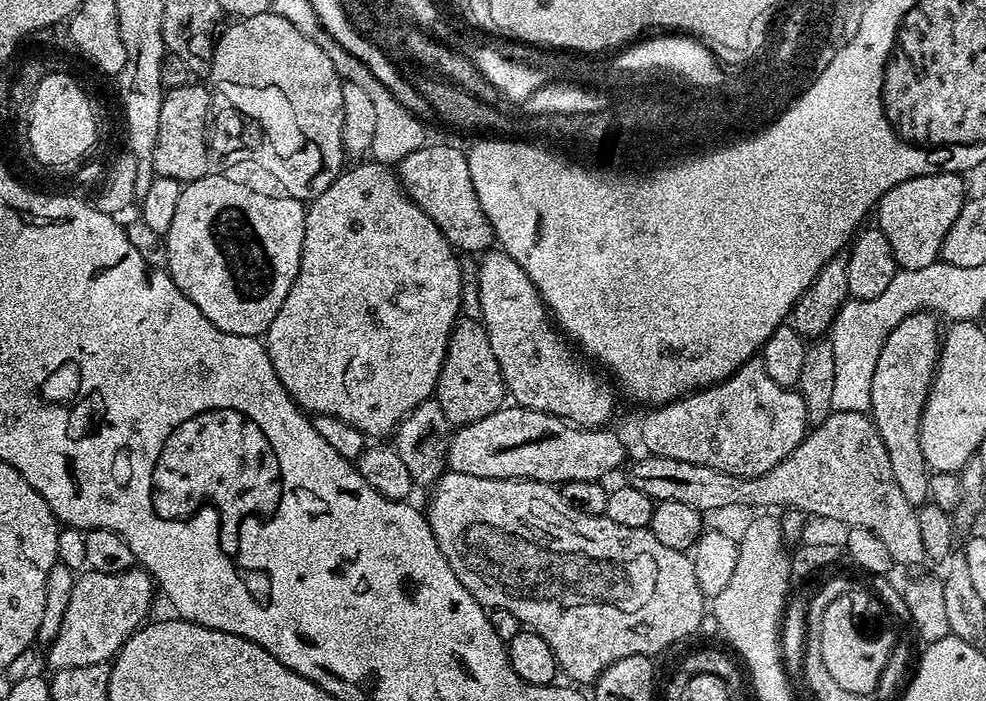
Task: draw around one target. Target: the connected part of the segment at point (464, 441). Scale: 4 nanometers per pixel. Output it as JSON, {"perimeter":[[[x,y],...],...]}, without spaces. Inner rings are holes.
{"perimeter":[[[502,406],[494,414],[486,414],[478,422],[461,424],[449,435],[447,467],[458,474],[474,474],[474,478],[514,478],[537,480],[543,484],[563,486],[572,480],[603,481],[624,460],[624,444],[609,430],[581,428],[560,416],[519,406]]]}

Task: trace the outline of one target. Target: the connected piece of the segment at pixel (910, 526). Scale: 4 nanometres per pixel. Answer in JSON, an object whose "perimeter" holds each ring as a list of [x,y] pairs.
{"perimeter":[[[833,410],[826,418],[826,422],[815,425],[805,435],[803,442],[795,448],[786,458],[782,458],[782,462],[778,462],[778,466],[774,466],[774,470],[766,470],[766,474],[758,474],[757,476],[735,476],[734,474],[726,474],[722,470],[714,470],[705,464],[695,464],[694,462],[682,462],[674,458],[666,458],[665,456],[653,456],[651,454],[641,455],[641,460],[629,470],[626,476],[627,483],[633,484],[638,490],[642,490],[642,494],[646,494],[653,502],[662,500],[673,500],[674,502],[682,502],[686,506],[694,506],[694,510],[698,510],[701,514],[709,514],[708,512],[720,512],[723,508],[736,508],[739,504],[745,504],[748,508],[756,508],[752,510],[776,510],[772,508],[780,508],[779,510],[787,510],[796,508],[799,512],[807,514],[809,517],[821,516],[822,518],[838,518],[838,522],[848,525],[849,528],[865,528],[874,534],[878,534],[878,538],[882,538],[882,543],[886,545],[886,550],[890,550],[893,565],[900,564],[920,564],[926,560],[926,555],[922,542],[922,530],[919,529],[919,518],[917,509],[906,498],[906,494],[902,494],[902,490],[898,486],[898,482],[894,482],[894,470],[890,466],[890,458],[886,454],[886,446],[882,442],[880,432],[876,429],[875,424],[865,413],[862,412],[838,412]]]}

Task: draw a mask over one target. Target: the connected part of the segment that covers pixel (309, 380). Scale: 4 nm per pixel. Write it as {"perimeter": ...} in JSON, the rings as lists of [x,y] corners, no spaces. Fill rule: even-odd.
{"perimeter":[[[380,163],[353,164],[356,165],[353,168],[345,167],[335,182],[307,205],[298,278],[294,278],[294,286],[290,286],[286,302],[282,302],[282,310],[278,310],[278,314],[274,314],[274,322],[270,322],[266,333],[266,347],[282,386],[305,413],[342,418],[342,422],[354,426],[365,437],[388,438],[384,436],[390,435],[399,426],[400,420],[406,419],[427,396],[429,399],[435,393],[442,362],[446,358],[448,339],[461,315],[460,291],[464,288],[464,280],[460,277],[460,264],[456,261],[457,253],[452,245],[437,224],[404,191],[397,173]]]}

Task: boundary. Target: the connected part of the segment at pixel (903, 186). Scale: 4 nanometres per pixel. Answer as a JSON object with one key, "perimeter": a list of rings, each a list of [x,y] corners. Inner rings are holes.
{"perimeter":[[[935,172],[918,178],[910,178],[906,182],[898,182],[898,186],[889,190],[876,205],[875,223],[882,230],[882,234],[886,234],[886,242],[890,242],[890,250],[894,250],[894,258],[901,269],[905,268],[911,273],[914,270],[922,270],[922,266],[930,266],[940,260],[946,230],[950,230],[950,226],[954,226],[954,218],[958,218],[958,210],[962,210],[966,199],[964,180],[963,175],[954,172]]]}

